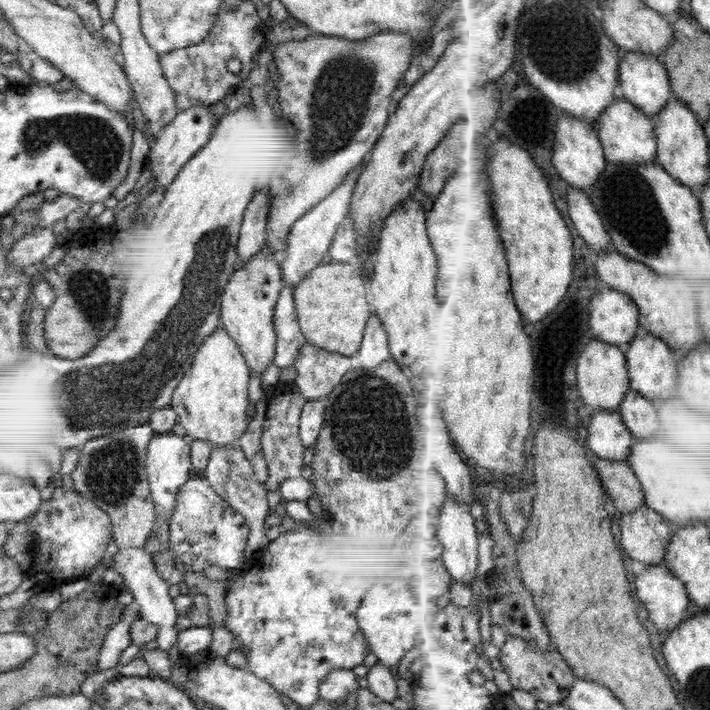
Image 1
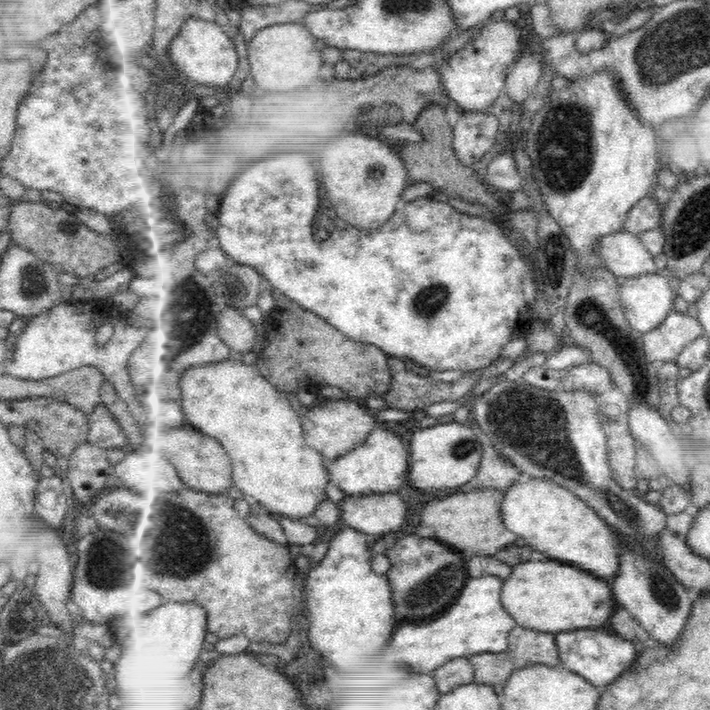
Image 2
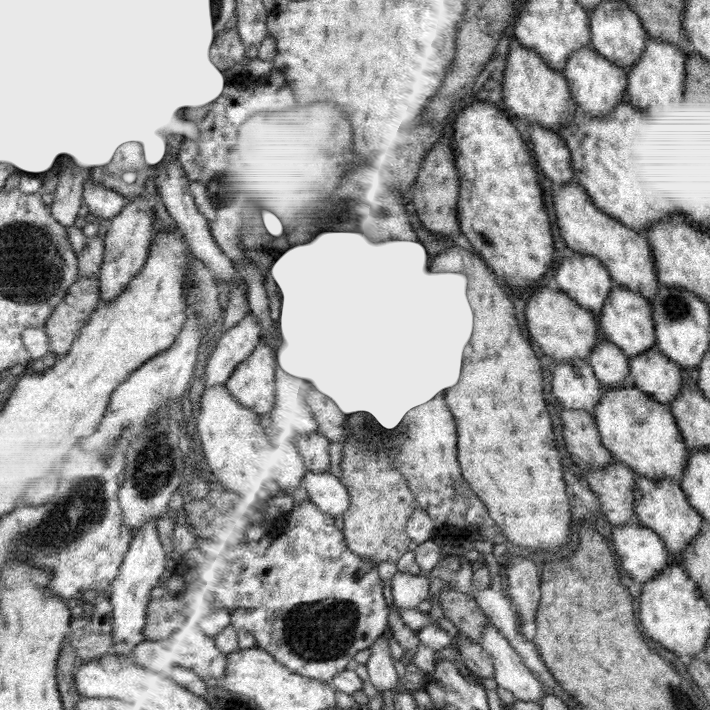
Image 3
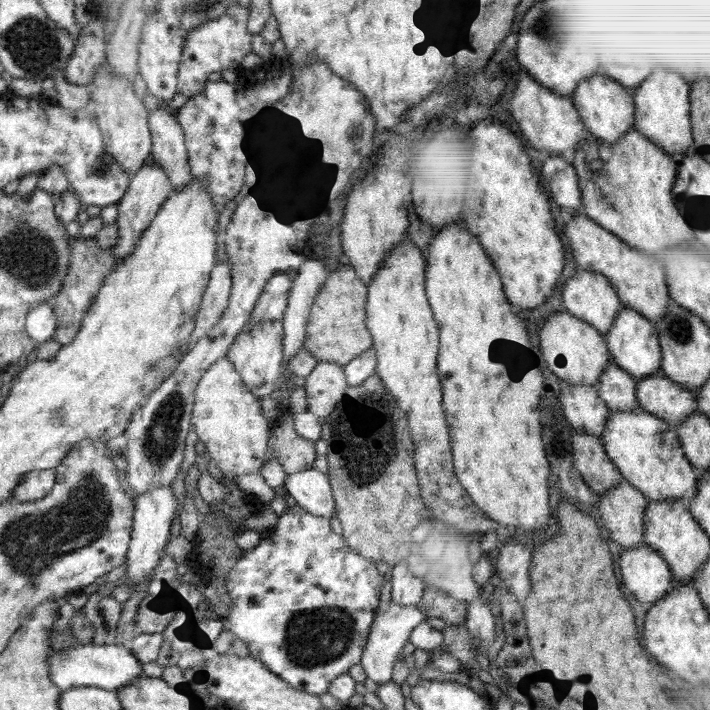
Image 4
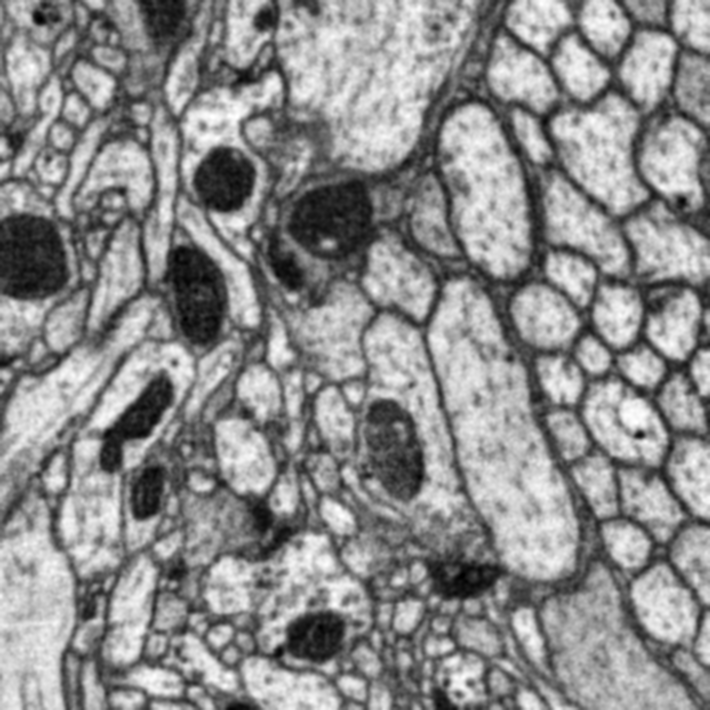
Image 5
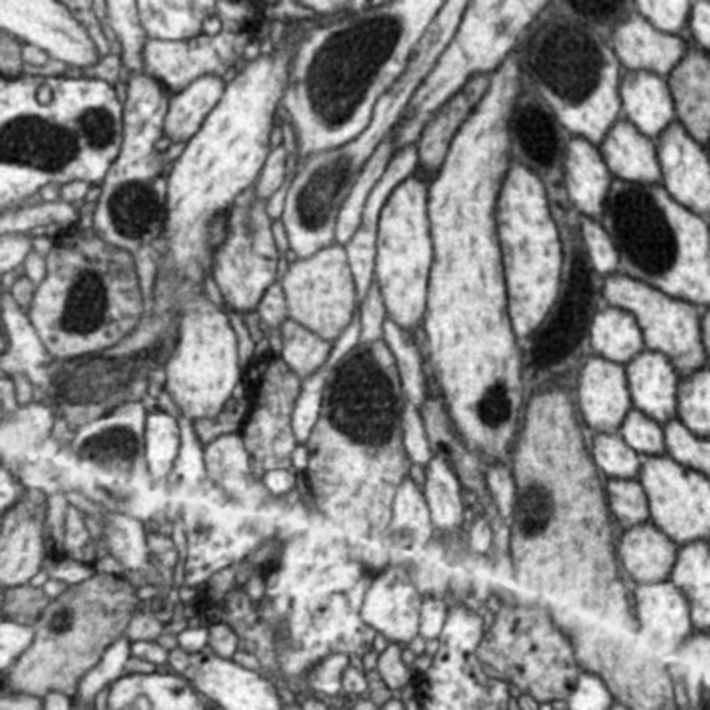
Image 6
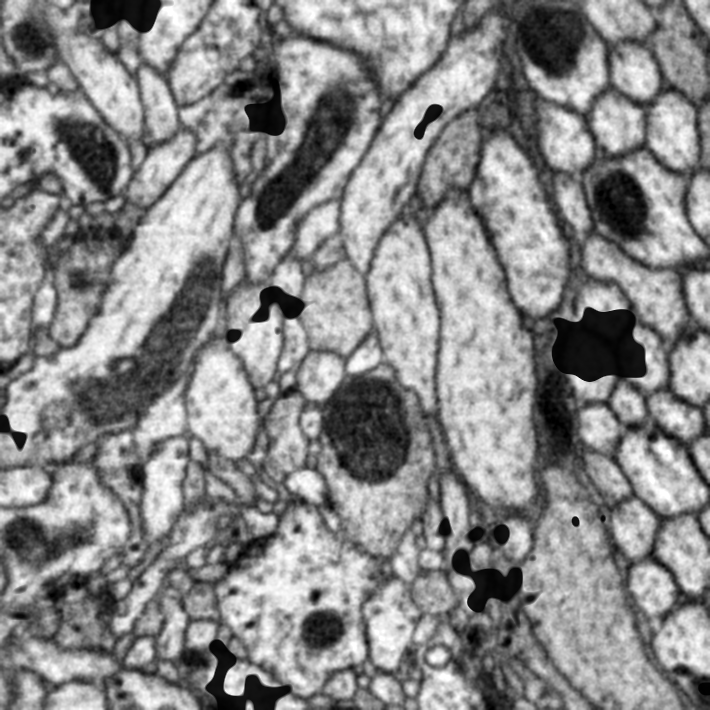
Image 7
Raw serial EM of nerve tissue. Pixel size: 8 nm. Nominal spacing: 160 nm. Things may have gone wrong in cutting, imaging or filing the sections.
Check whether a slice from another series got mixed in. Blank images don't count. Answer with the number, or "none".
2

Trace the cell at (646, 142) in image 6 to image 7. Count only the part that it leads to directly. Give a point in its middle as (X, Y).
(619, 126)

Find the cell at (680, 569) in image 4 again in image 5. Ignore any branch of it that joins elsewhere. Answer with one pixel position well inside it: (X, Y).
(646, 499)

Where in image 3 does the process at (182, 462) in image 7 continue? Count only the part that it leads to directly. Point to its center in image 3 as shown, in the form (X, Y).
(146, 561)

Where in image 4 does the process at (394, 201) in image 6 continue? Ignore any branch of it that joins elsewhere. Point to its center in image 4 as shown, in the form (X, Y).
(406, 334)

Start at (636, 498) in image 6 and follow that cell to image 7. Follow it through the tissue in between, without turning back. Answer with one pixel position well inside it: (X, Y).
(612, 486)

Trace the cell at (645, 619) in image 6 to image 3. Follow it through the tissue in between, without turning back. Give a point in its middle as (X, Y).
(642, 554)

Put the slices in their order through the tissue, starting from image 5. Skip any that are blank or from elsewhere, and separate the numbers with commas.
5, 3, 4, 7, 1, 6

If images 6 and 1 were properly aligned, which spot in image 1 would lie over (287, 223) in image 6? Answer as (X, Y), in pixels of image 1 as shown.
(293, 231)

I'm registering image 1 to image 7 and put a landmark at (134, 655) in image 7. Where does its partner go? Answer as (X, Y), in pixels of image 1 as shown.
(134, 661)

